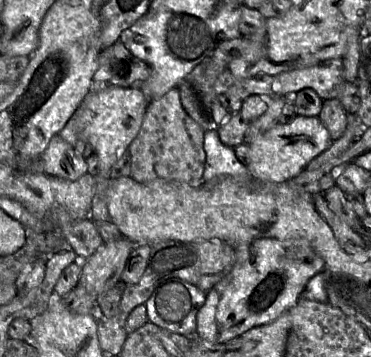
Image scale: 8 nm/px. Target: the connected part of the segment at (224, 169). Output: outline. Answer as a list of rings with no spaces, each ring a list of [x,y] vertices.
[[[217,127],[205,130],[203,147],[206,154],[203,185],[213,187],[220,177],[249,175],[247,166],[237,159],[234,148],[221,142]]]

